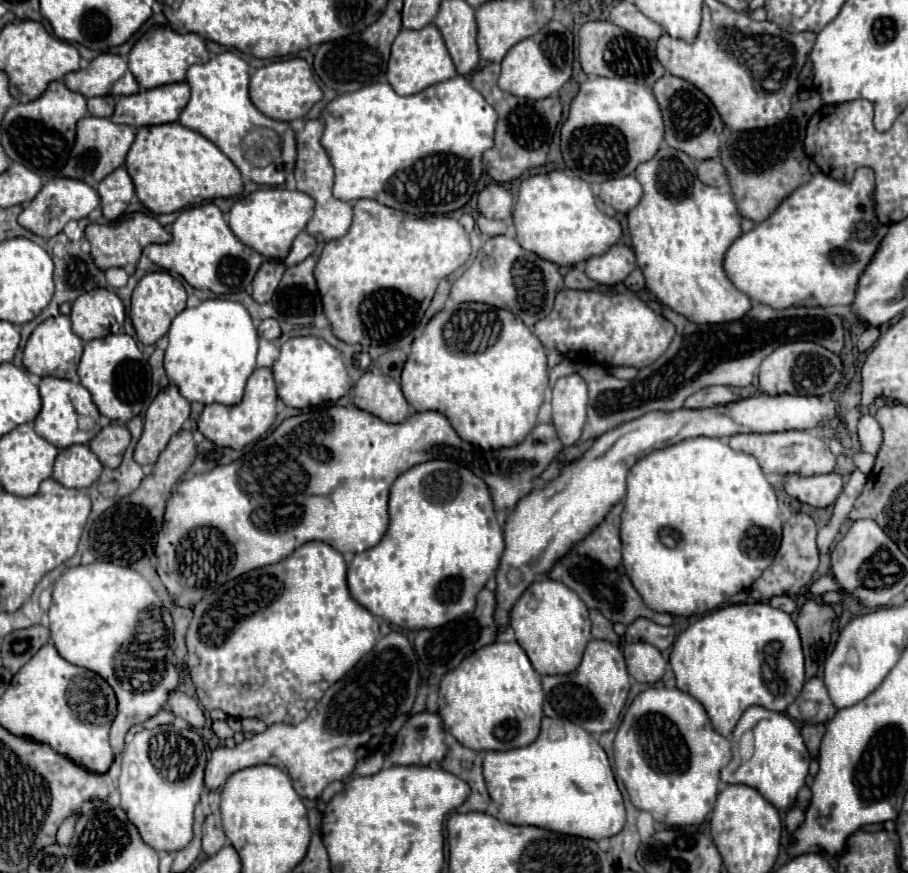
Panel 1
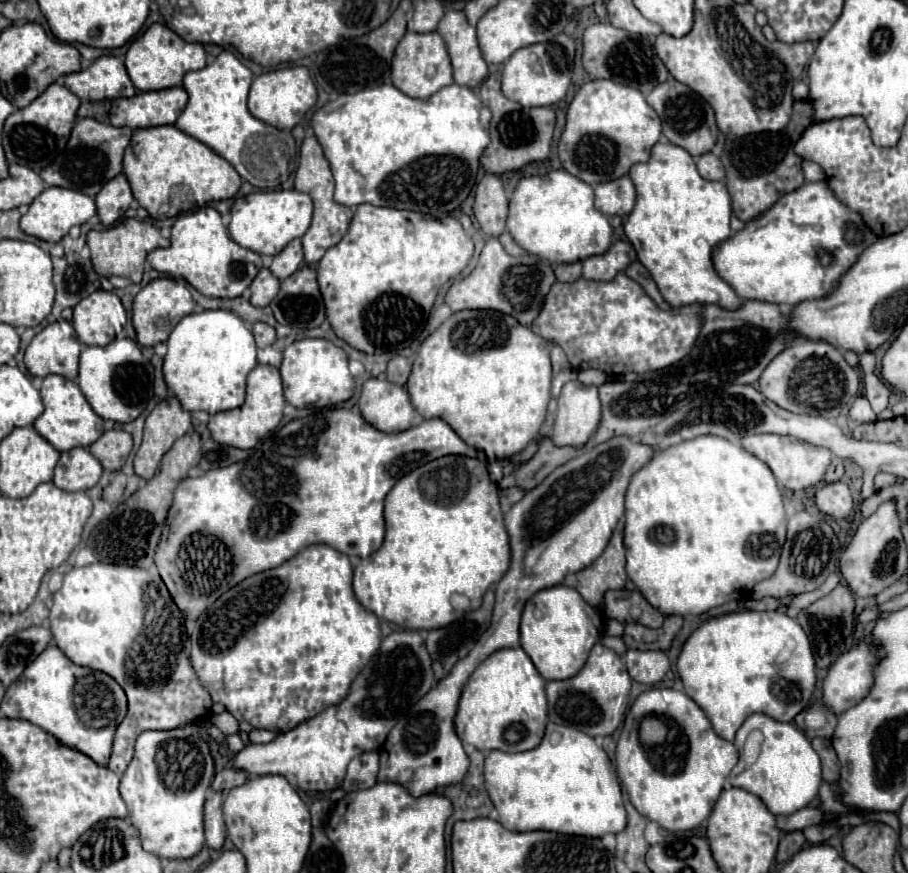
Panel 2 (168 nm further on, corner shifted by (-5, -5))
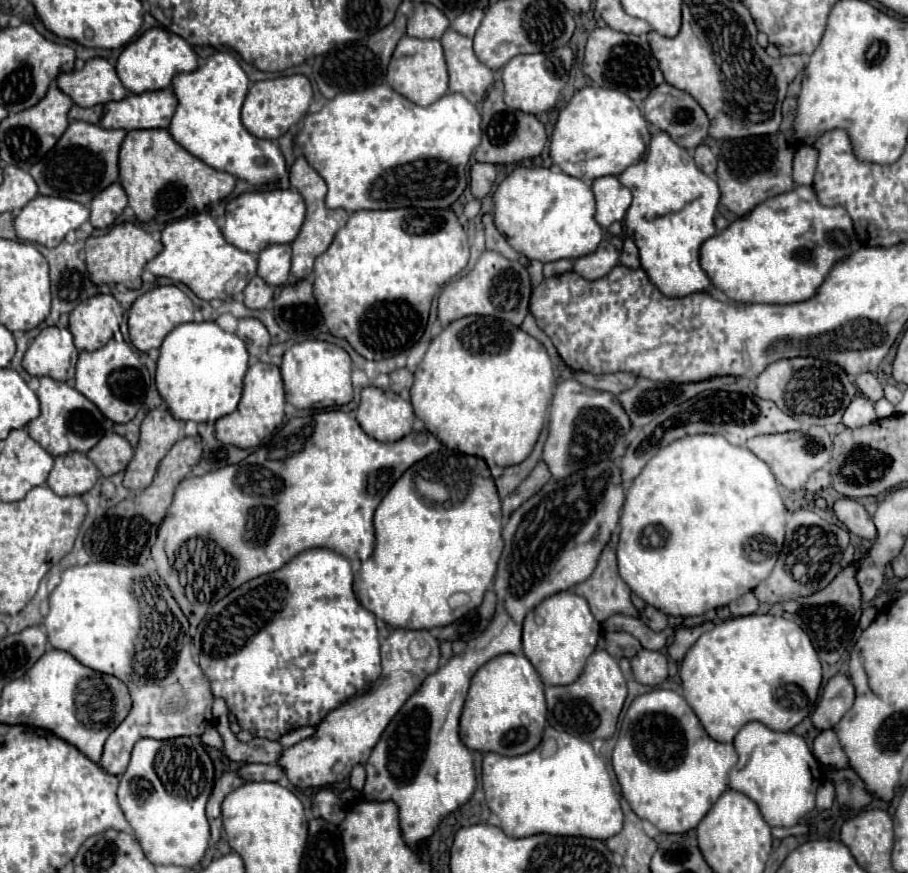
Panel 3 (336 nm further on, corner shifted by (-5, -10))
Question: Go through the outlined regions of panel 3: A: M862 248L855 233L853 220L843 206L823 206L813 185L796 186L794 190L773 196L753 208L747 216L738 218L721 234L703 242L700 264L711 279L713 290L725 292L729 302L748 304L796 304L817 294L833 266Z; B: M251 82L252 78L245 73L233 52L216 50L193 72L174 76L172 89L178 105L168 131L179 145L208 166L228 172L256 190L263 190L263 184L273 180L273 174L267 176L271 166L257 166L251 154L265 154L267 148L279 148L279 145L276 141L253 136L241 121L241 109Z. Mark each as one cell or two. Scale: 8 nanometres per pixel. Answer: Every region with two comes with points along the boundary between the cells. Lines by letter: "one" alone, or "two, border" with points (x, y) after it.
A: one
B: one

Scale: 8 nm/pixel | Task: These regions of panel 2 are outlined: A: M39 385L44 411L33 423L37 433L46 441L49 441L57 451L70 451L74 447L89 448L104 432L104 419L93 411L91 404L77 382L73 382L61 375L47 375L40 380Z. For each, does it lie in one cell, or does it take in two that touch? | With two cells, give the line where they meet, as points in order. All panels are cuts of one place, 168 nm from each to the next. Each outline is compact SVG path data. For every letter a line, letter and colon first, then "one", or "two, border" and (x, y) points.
A: one

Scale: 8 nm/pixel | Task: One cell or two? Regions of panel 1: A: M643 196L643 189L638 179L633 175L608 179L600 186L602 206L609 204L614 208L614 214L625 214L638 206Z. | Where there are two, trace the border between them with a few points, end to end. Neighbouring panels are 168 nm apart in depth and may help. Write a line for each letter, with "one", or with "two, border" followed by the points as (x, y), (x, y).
A: one

